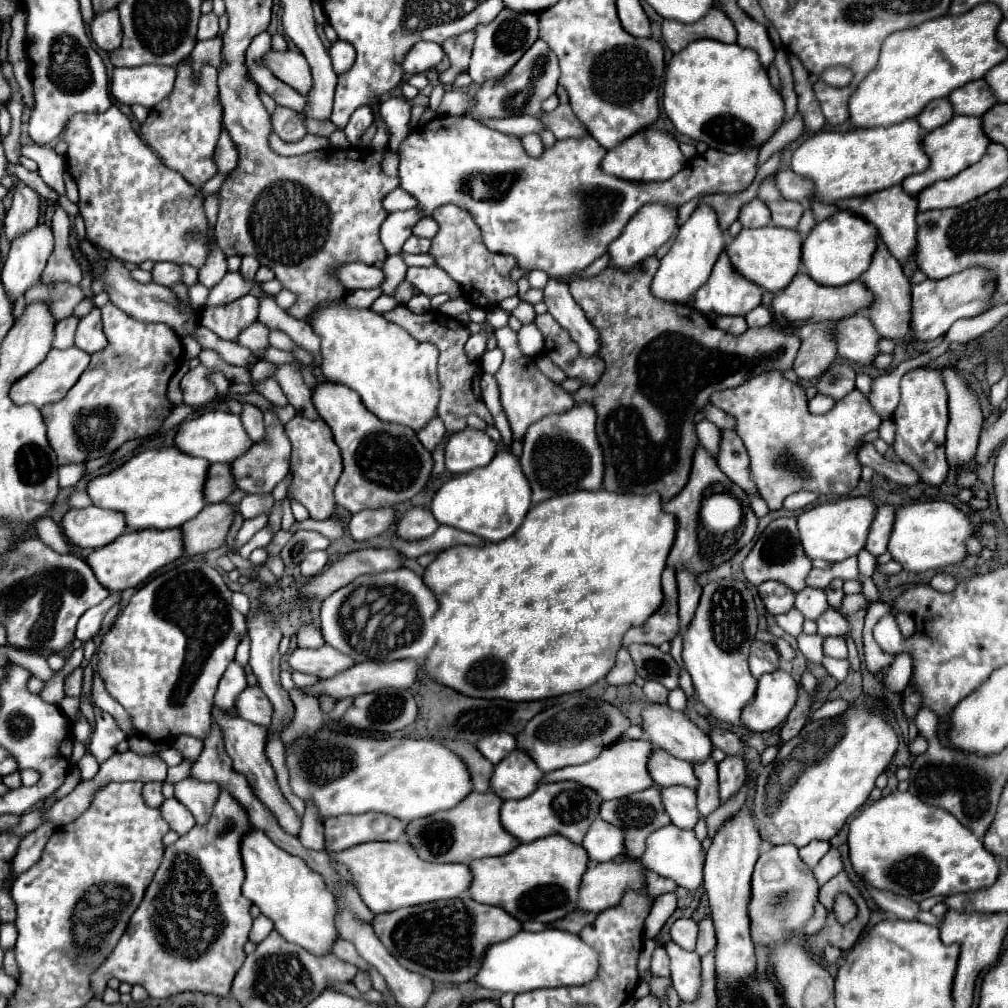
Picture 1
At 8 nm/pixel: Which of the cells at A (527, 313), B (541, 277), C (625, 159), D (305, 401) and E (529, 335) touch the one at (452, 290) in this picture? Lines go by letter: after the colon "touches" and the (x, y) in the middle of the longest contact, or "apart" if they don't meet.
A: apart
B: apart
C: apart
D: apart
E: apart

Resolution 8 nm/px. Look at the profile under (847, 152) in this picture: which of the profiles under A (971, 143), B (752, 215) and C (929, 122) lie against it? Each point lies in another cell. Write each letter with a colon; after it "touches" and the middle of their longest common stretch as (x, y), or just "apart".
A: touches (926, 154)
B: apart
C: touches (920, 125)

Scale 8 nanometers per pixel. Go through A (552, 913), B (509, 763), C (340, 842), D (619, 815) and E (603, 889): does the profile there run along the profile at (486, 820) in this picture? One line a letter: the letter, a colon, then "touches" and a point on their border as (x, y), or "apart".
A: touches (494, 856)
B: touches (498, 795)
C: touches (404, 831)
D: apart
E: apart

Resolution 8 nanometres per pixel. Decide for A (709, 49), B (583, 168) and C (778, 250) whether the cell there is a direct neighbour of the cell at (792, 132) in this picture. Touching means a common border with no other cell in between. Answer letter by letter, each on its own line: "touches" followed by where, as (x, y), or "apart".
A: touches (772, 135)
B: touches (758, 157)
C: apart

